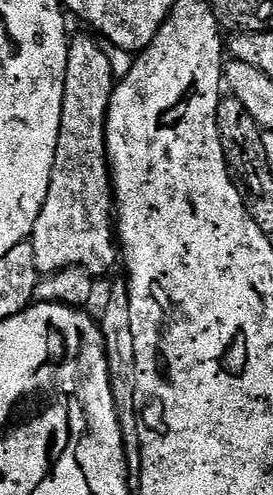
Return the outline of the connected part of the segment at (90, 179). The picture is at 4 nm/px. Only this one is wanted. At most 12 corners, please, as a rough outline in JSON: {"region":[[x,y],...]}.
{"region":[[96,38],[67,46],[57,155],[29,238],[41,275],[117,265]]}

